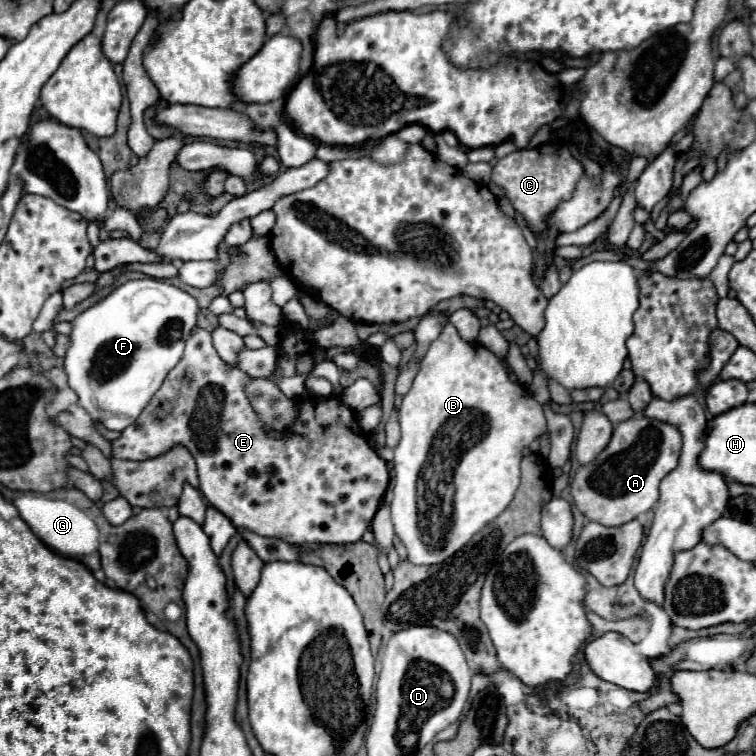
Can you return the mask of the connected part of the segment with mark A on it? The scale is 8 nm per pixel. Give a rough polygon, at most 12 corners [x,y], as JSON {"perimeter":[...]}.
{"perimeter":[[633,416],[569,486],[593,522],[649,512],[681,432]]}

